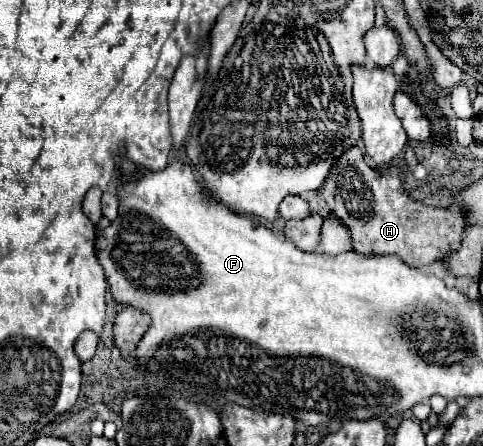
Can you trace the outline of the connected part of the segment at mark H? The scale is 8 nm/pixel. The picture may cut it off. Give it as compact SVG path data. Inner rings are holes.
M346 149L322 187L332 215L340 219L352 235L352 249L360 255L398 255L412 267L430 265L450 257L462 245L466 227L466 207L430 207L408 197L402 169L391 167L385 173L370 169L362 161L362 149Z

